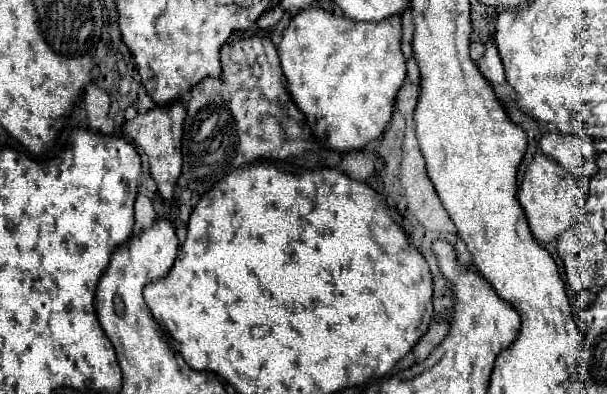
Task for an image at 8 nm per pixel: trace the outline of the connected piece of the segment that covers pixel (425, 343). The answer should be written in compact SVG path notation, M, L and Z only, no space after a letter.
M438 322L434 324L432 328L428 328L428 332L420 338L420 342L416 344L414 348L414 356L416 356L416 362L422 362L440 342L442 338L448 334L448 322Z

